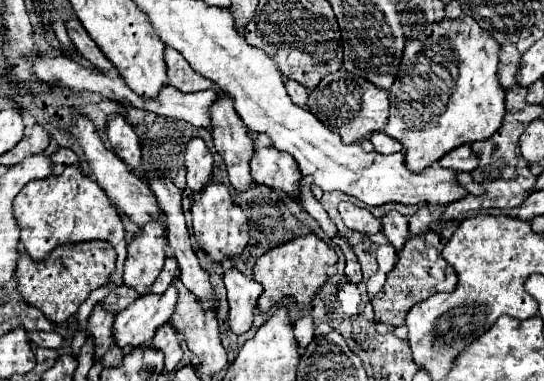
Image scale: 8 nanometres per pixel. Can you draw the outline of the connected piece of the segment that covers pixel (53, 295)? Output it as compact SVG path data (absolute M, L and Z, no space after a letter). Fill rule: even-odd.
M88 241L56 247L56 251L50 253L50 257L44 259L42 263L34 263L30 257L26 257L26 253L22 253L16 267L16 279L18 291L24 297L24 301L32 307L38 307L48 321L62 325L76 315L80 303L86 301L86 297L94 289L108 285L114 269L116 269L114 247L106 241Z

